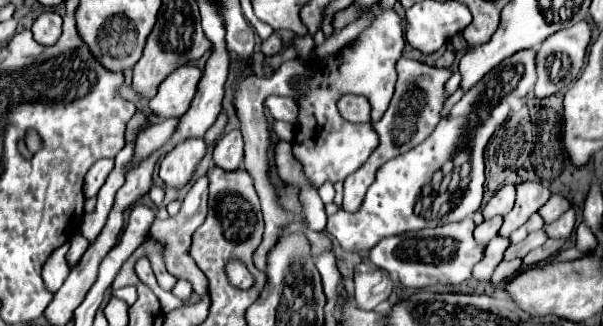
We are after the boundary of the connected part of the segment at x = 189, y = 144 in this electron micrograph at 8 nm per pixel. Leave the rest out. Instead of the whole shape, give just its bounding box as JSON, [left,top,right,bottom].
[159,139,205,189]

